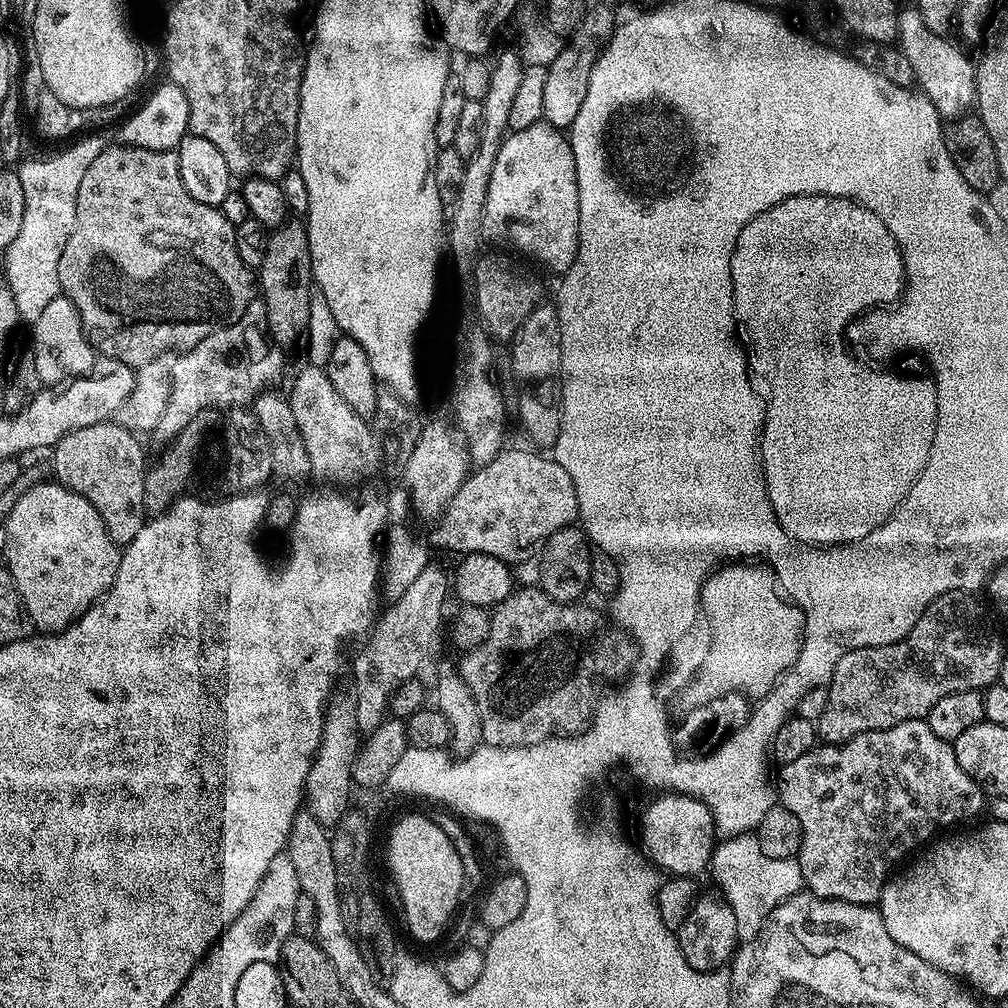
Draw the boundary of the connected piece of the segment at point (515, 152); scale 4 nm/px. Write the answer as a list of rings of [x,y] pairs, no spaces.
[[[543,122],[534,126],[526,126],[526,130],[509,131],[500,144],[498,158],[494,158],[494,174],[490,174],[490,190],[486,190],[486,198],[482,205],[484,207],[484,230],[489,237],[493,236],[498,243],[509,244],[514,251],[521,252],[522,255],[529,256],[530,259],[537,260],[540,264],[545,264],[550,271],[556,272],[555,274],[567,272],[578,254],[578,182],[569,137],[563,131]]]

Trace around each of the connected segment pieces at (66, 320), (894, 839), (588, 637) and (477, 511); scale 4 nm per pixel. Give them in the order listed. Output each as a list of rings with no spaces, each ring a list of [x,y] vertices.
[[[61,294],[38,314],[38,318],[31,321],[32,347],[30,353],[34,360],[35,369],[44,386],[60,386],[69,380],[75,380],[77,376],[86,376],[93,371],[98,364],[98,353],[84,333],[84,327],[80,321],[78,310],[74,302]]]
[[[927,719],[907,720],[886,730],[858,734],[844,744],[821,743],[779,771],[780,781],[774,784],[778,802],[802,826],[798,861],[803,887],[827,900],[875,905],[899,860],[907,861],[919,844],[927,845],[939,828],[964,824],[986,808],[984,791],[958,766],[951,743],[938,738]]]
[[[539,586],[517,587],[502,603],[491,609],[490,634],[486,634],[486,642],[482,642],[472,652],[463,653],[464,661],[458,664],[459,671],[464,681],[470,686],[474,694],[474,702],[478,706],[478,718],[480,719],[480,738],[489,748],[521,748],[537,744],[543,740],[551,740],[563,737],[572,731],[572,720],[576,724],[587,725],[594,716],[594,699],[592,700],[592,687],[603,680],[623,681],[635,669],[638,649],[635,640],[628,635],[625,629],[613,622],[607,615],[595,612],[592,608],[583,608],[583,603],[560,604],[557,600],[551,600]]]
[[[508,448],[501,450],[489,464],[479,465],[462,482],[458,494],[454,494],[448,509],[432,529],[430,544],[433,549],[459,554],[490,554],[490,558],[513,562],[522,559],[535,544],[536,547],[543,545],[555,532],[577,523],[576,516],[579,517],[581,511],[570,474],[566,474],[551,455],[536,450],[527,452],[524,448]]]

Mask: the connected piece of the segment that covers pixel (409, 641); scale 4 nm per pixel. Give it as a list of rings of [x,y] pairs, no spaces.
[[[430,566],[414,578],[409,590],[393,601],[385,613],[377,619],[375,626],[367,639],[368,643],[357,656],[352,674],[354,676],[354,694],[352,701],[355,706],[355,722],[362,734],[378,729],[382,721],[388,718],[392,696],[398,686],[404,681],[413,680],[435,656],[440,646],[440,626],[442,624],[442,610],[446,598],[446,590],[450,588],[450,580],[436,566]]]

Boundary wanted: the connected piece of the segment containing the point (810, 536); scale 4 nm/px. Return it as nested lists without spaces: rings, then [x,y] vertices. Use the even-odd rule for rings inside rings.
[[[802,195],[794,198],[784,199],[777,206],[771,207],[768,211],[763,211],[758,217],[752,219],[746,224],[746,230],[742,230],[742,234],[736,243],[736,251],[739,259],[744,259],[744,277],[733,279],[732,281],[732,305],[734,306],[734,318],[736,319],[736,334],[743,347],[744,355],[748,357],[748,366],[751,375],[755,377],[761,385],[762,383],[768,387],[768,396],[766,400],[766,407],[764,410],[764,426],[760,434],[760,467],[764,469],[764,481],[766,482],[766,490],[768,491],[768,501],[774,506],[774,512],[778,518],[778,522],[782,526],[782,530],[786,530],[788,536],[792,539],[800,541],[802,544],[810,544],[813,546],[831,546],[834,544],[852,544],[856,540],[866,538],[866,534],[870,534],[874,530],[878,530],[878,526],[882,526],[894,514],[894,510],[899,504],[904,501],[906,494],[910,490],[910,486],[914,486],[914,482],[918,478],[918,474],[922,474],[922,470],[926,466],[926,462],[930,458],[930,446],[934,446],[934,430],[936,429],[936,419],[938,418],[938,398],[936,397],[936,382],[931,375],[924,374],[924,376],[899,376],[896,372],[883,372],[883,367],[873,366],[871,363],[863,364],[860,360],[855,360],[854,357],[848,353],[848,348],[844,345],[844,331],[849,331],[850,318],[860,312],[864,306],[880,300],[880,298],[890,298],[890,294],[894,294],[894,290],[898,288],[898,284],[906,284],[904,275],[904,260],[896,258],[896,256],[882,256],[882,254],[894,254],[899,250],[897,242],[892,242],[889,234],[890,230],[886,229],[886,224],[869,208],[863,207],[859,203],[850,199],[843,199],[841,196],[828,195]],[[888,278],[892,280],[892,290],[888,288],[890,284],[886,284]]]

